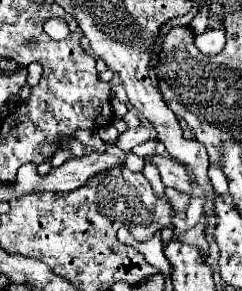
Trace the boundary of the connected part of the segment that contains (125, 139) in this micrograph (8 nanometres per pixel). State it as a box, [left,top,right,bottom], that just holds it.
[113,126,157,154]

